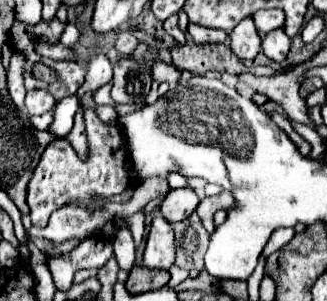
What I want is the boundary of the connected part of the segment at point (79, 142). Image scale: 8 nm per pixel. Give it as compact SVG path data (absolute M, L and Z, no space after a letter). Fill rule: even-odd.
M79 109L79 113L75 115L75 125L71 129L69 135L65 135L65 139L71 143L71 147L79 153L79 157L87 157L89 145L87 145L87 133L85 133L85 119L83 119L85 109Z

